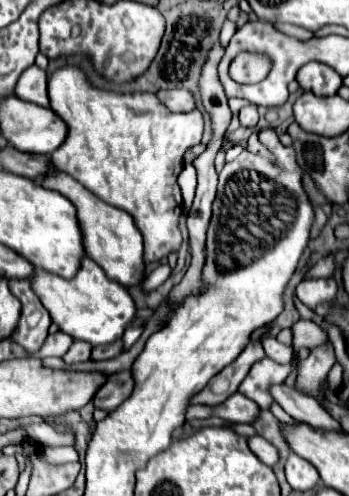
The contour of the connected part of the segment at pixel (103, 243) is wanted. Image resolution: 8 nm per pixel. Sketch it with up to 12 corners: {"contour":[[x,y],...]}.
{"contour":[[64,171],[38,183],[76,205],[84,247],[130,287],[146,263],[126,211],[98,201]]}

